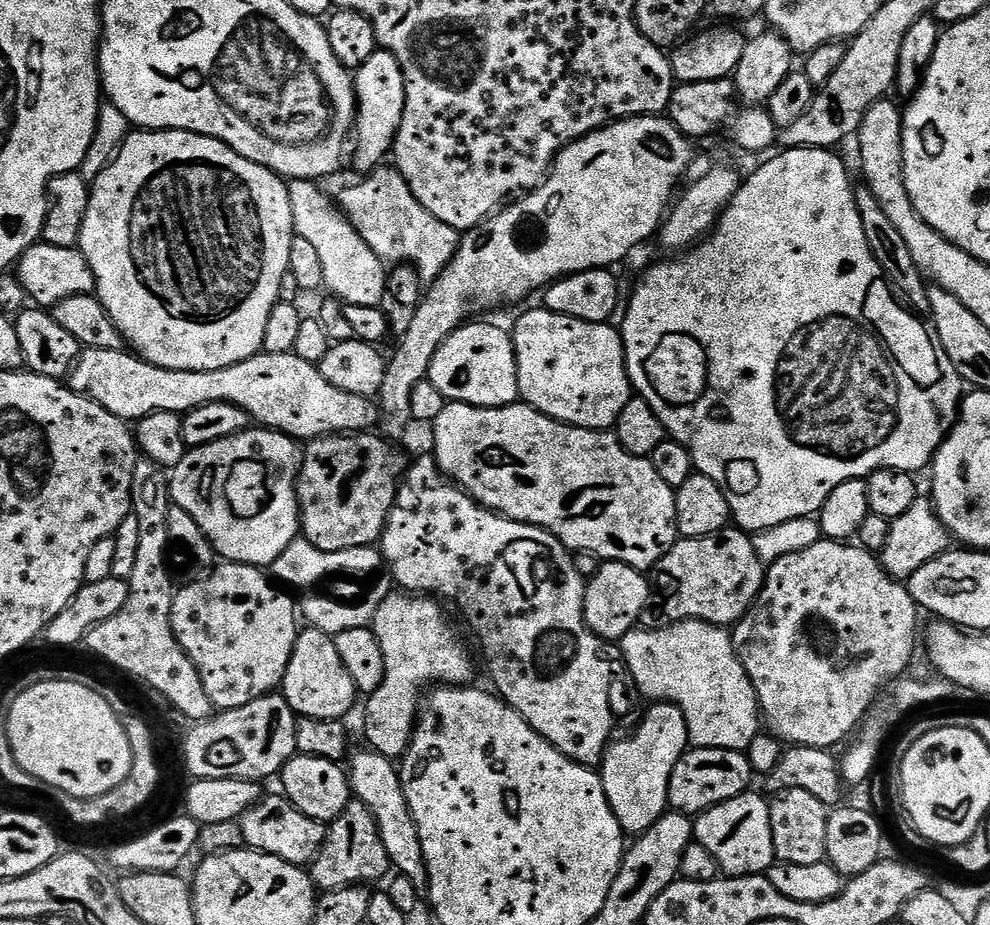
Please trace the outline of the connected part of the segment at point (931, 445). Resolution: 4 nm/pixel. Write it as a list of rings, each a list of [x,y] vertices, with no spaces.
[[[790,148],[781,151],[779,154],[781,156],[776,156],[773,160],[766,161],[757,172],[752,172],[749,176],[746,176],[739,190],[734,194],[732,201],[725,206],[724,212],[720,216],[720,219],[717,220],[715,228],[700,243],[681,251],[677,255],[680,256],[677,260],[664,260],[661,264],[654,265],[637,282],[632,296],[629,295],[627,297],[628,313],[624,319],[624,327],[622,329],[624,361],[628,363],[628,377],[632,379],[632,387],[635,395],[640,396],[646,401],[654,410],[654,414],[658,414],[665,433],[671,439],[678,441],[682,446],[686,446],[686,450],[690,450],[695,471],[699,475],[710,477],[719,488],[724,490],[726,502],[732,511],[731,519],[734,521],[735,527],[749,534],[755,534],[767,528],[773,528],[782,522],[790,522],[794,518],[802,518],[803,516],[815,517],[822,505],[826,502],[826,498],[830,498],[832,491],[838,486],[842,486],[842,482],[865,479],[880,468],[897,468],[903,472],[911,472],[913,474],[920,474],[923,468],[925,471],[931,465],[932,461],[935,460],[936,451],[944,443],[949,432],[952,431],[952,425],[956,422],[962,403],[962,391],[960,392],[962,381],[956,372],[956,367],[950,362],[948,356],[938,351],[937,341],[934,339],[933,333],[926,327],[926,324],[926,329],[924,329],[923,322],[918,317],[911,316],[907,312],[909,309],[897,299],[894,295],[892,285],[888,283],[887,278],[884,276],[882,266],[878,266],[878,262],[872,256],[870,242],[866,242],[866,230],[862,230],[862,218],[858,214],[854,183],[852,184],[851,178],[848,177],[847,166],[835,156],[837,154],[835,151],[827,148]]]

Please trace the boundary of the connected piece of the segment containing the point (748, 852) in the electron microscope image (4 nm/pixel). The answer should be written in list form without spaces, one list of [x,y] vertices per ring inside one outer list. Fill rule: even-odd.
[[[749,790],[738,798],[730,798],[730,802],[701,812],[694,820],[695,843],[706,846],[714,854],[714,862],[718,862],[721,873],[728,878],[767,873],[776,860],[774,834],[770,834],[769,801],[754,793]]]

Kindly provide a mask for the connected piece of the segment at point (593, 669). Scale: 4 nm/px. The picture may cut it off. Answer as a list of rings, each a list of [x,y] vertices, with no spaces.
[[[435,455],[420,456],[411,461],[410,467],[405,471],[404,479],[400,481],[400,489],[396,491],[396,501],[388,515],[384,527],[384,534],[378,541],[378,550],[384,555],[384,563],[392,579],[403,591],[409,594],[427,594],[432,598],[456,600],[460,612],[464,615],[466,623],[472,627],[474,635],[480,639],[480,648],[484,651],[484,660],[488,663],[488,672],[496,683],[495,691],[500,699],[506,701],[511,708],[528,723],[546,742],[553,744],[566,758],[584,764],[587,768],[596,768],[604,759],[605,751],[613,739],[612,722],[614,723],[613,705],[608,691],[614,685],[612,678],[612,664],[604,653],[605,641],[593,634],[584,620],[584,589],[585,577],[580,577],[576,564],[571,560],[570,549],[544,528],[537,528],[534,524],[519,524],[517,520],[510,520],[498,512],[491,512],[484,508],[477,500],[472,499],[459,484],[445,476],[436,463]]]

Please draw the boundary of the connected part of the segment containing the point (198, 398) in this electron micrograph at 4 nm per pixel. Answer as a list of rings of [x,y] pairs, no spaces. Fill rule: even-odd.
[[[84,348],[80,359],[72,367],[72,375],[67,377],[67,387],[77,392],[79,396],[90,398],[98,402],[110,414],[122,418],[125,422],[139,422],[143,416],[155,412],[178,412],[187,414],[195,408],[201,408],[214,402],[226,402],[238,406],[257,425],[271,428],[277,432],[285,432],[300,442],[316,439],[318,436],[333,434],[360,434],[365,430],[372,430],[378,424],[378,408],[369,397],[358,394],[346,394],[346,390],[338,390],[338,386],[330,386],[326,378],[322,378],[319,367],[291,352],[286,354],[270,354],[264,352],[252,356],[249,360],[238,362],[234,366],[226,366],[222,370],[206,370],[205,372],[191,372],[190,370],[170,370],[159,368],[131,351],[98,350]]]

